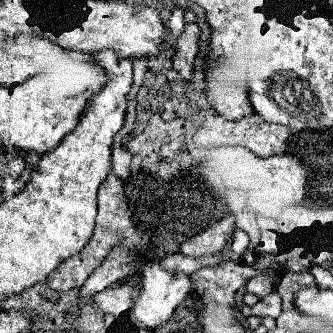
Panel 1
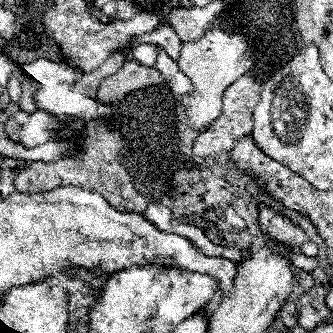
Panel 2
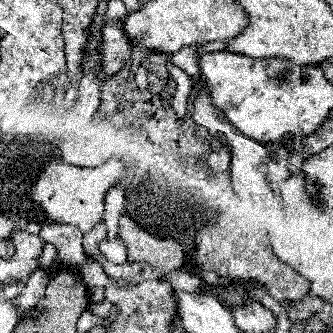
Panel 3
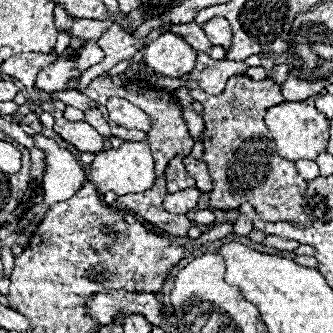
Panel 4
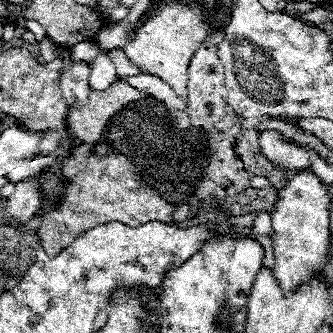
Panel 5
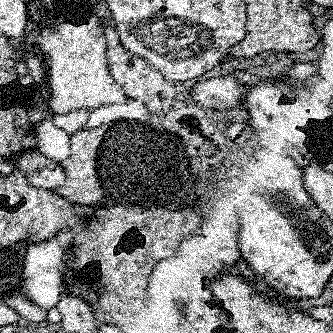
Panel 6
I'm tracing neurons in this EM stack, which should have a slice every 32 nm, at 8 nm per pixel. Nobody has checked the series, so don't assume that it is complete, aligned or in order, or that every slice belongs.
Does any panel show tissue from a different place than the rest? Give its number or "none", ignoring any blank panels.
4

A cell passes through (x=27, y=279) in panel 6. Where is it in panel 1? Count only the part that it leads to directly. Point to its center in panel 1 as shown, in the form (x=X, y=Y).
(x=160, y=293)

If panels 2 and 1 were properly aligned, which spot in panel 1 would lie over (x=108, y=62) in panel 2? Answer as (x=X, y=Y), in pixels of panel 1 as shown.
(x=211, y=264)

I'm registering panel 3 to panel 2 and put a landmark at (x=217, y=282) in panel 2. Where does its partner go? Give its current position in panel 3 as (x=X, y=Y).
(x=201, y=56)

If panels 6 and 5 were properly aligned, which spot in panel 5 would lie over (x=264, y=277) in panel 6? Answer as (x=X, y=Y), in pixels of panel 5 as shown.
(x=161, y=315)

